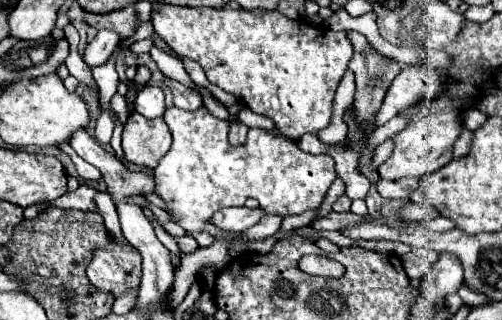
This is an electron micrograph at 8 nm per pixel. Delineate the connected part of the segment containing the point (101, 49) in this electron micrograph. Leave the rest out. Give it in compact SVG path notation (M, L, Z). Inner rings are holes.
M100 29L98 35L86 45L82 59L86 61L88 67L104 65L110 59L110 55L114 53L118 41L120 41L120 37L116 33L110 33L110 29Z

